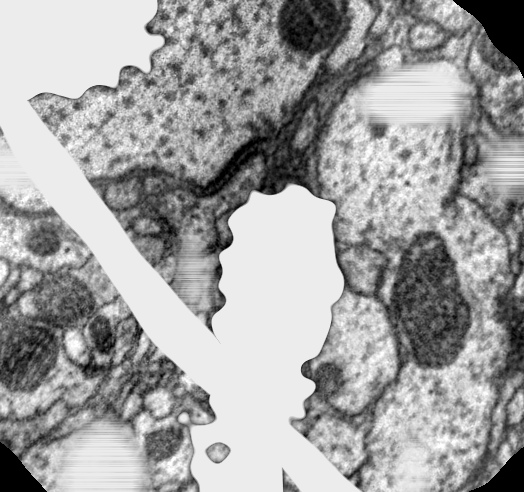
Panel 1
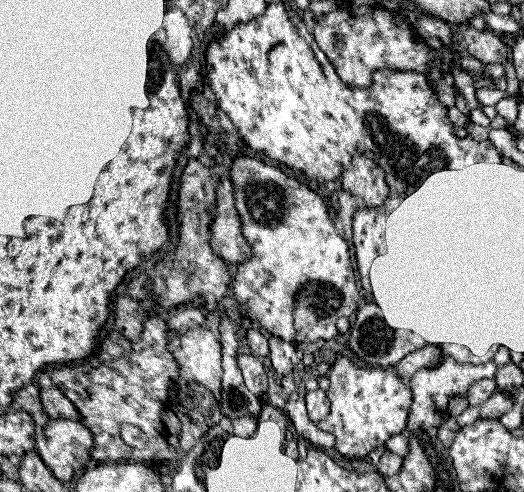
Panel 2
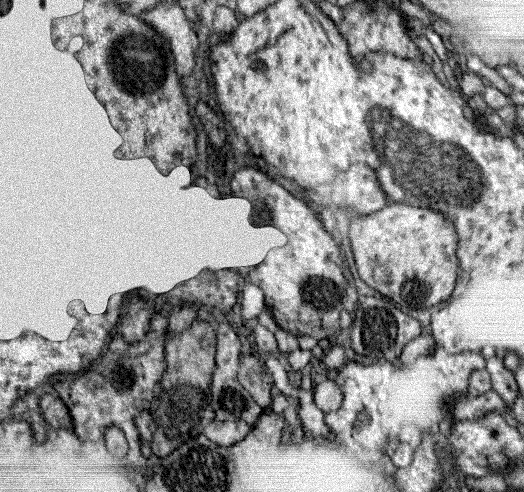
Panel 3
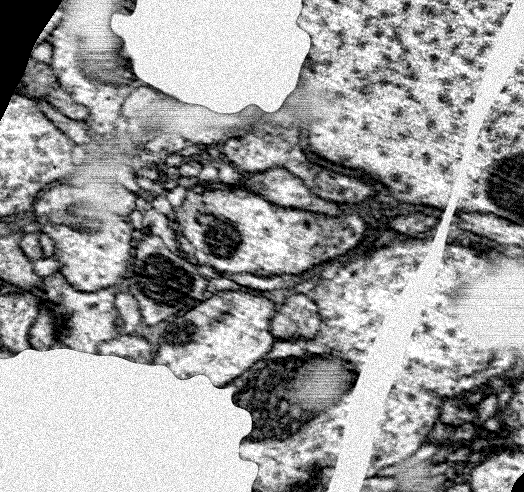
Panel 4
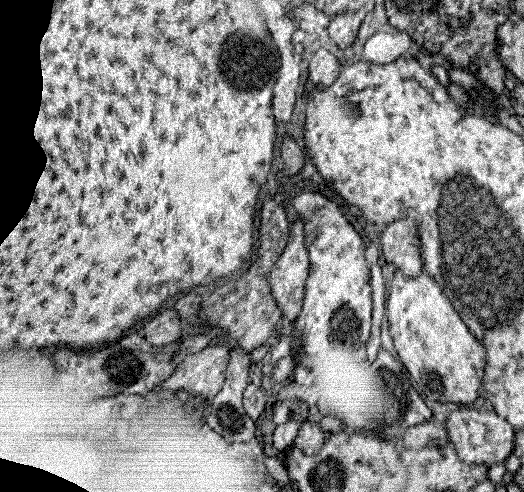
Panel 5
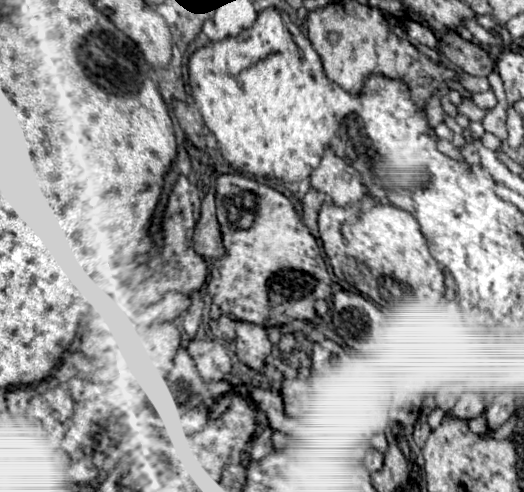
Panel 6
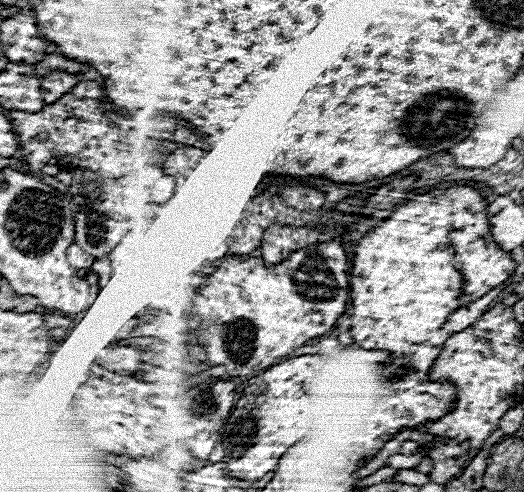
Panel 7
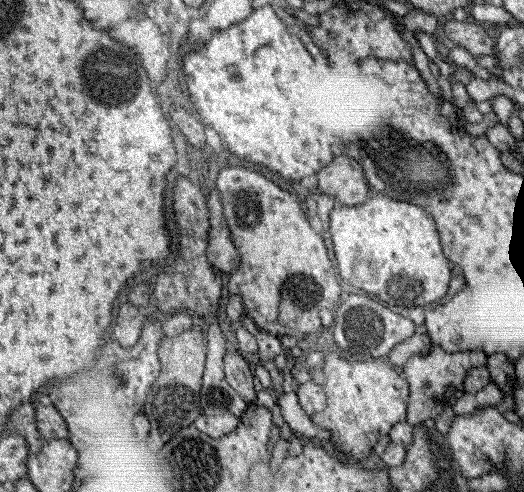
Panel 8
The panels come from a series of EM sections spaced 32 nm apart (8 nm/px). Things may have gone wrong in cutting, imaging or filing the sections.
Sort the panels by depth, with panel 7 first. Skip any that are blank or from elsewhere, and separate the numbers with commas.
7, 6, 2, 8, 3, 1, 4, 5

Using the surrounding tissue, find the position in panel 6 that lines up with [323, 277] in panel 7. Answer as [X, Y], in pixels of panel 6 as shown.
[241, 200]

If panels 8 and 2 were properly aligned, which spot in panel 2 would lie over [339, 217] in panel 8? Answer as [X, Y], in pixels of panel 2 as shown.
[361, 222]

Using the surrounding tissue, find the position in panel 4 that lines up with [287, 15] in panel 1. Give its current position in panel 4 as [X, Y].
[514, 160]

